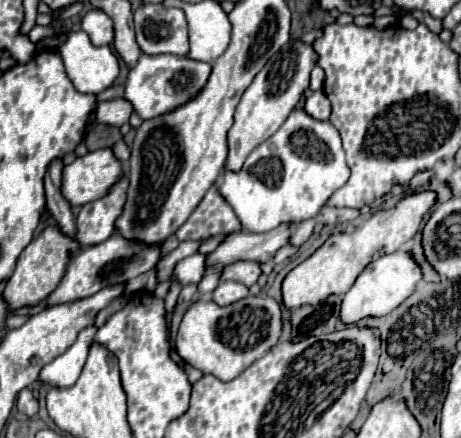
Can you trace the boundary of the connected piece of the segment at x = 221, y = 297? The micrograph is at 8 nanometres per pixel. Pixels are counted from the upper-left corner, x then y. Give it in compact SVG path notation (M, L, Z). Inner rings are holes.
M227 280L227 282L221 282L221 284L215 288L215 292L211 294L211 298L213 298L219 306L227 306L227 304L233 304L233 302L245 298L247 294L249 294L249 290L247 290L245 284Z

